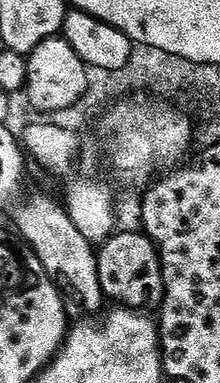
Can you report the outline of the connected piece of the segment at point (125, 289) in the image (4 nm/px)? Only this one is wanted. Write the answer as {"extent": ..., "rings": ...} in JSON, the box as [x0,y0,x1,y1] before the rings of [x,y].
{"extent":[96,231,164,313],"rings":[[[117,231],[99,245],[96,254],[98,282],[102,282],[105,297],[113,305],[147,313],[149,310],[159,309],[160,303],[164,301],[164,279],[162,278],[160,255],[154,242],[150,237],[144,235],[143,231],[135,231]]]}

